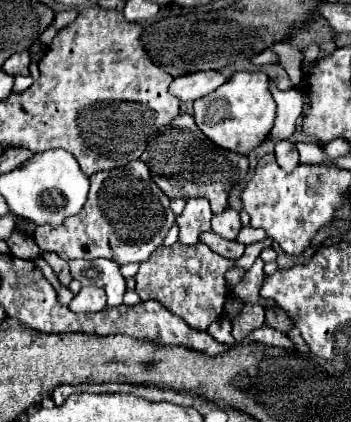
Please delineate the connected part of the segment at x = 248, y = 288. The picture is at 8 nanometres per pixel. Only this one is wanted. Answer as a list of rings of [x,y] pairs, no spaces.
[[[258,259],[258,261],[252,265],[252,269],[246,271],[246,275],[242,277],[242,281],[234,287],[234,293],[236,293],[244,303],[258,303],[258,305],[262,305],[262,307],[268,307],[270,301],[260,295],[260,287],[262,287],[264,277],[266,277],[264,271],[262,271],[262,267],[264,267],[264,263]]]

